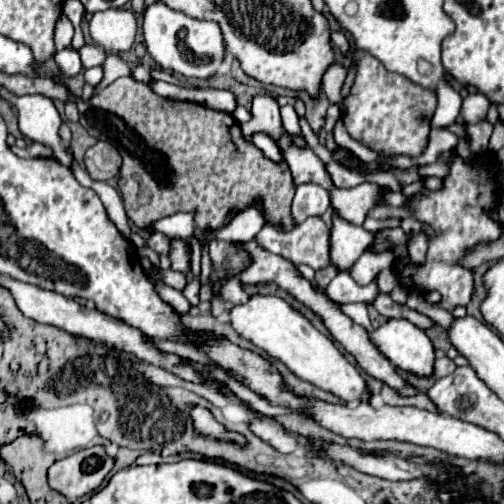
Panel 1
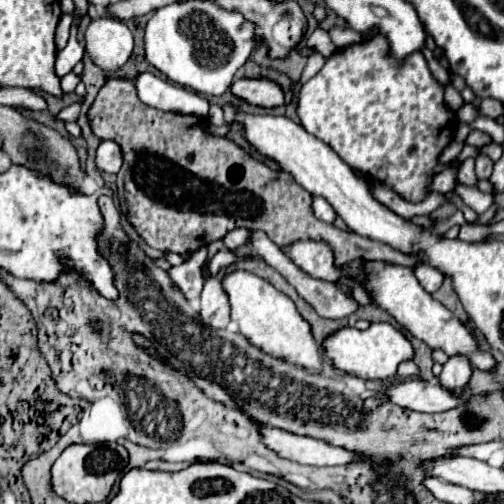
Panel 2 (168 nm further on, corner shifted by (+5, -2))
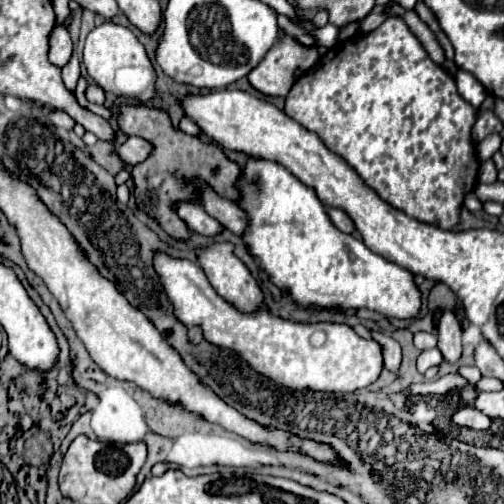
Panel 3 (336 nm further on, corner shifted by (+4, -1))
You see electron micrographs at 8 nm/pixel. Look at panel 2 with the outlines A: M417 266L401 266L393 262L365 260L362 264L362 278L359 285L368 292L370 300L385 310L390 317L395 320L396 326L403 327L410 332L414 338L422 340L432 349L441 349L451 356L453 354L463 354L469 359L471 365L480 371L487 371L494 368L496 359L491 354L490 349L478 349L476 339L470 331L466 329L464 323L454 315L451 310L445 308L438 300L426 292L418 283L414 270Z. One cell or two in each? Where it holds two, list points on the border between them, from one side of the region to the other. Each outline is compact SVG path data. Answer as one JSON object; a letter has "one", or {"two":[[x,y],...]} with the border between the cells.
{"A":"one"}

